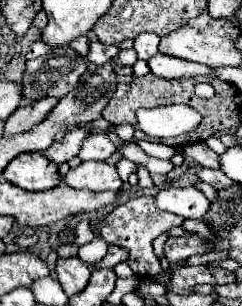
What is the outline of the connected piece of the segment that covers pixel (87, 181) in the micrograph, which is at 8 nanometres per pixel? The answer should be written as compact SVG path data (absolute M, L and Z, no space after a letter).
M82 162L80 166L68 170L64 184L88 190L120 190L122 180L116 172L116 166L108 162Z

